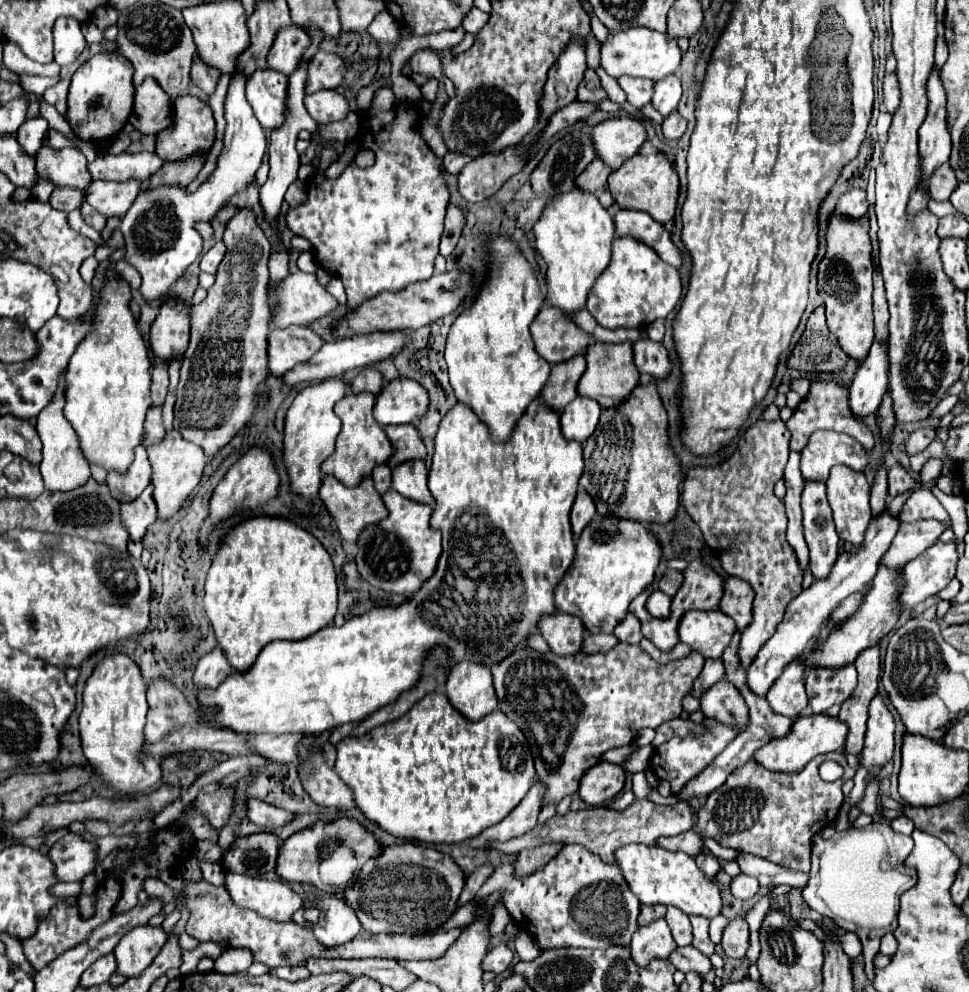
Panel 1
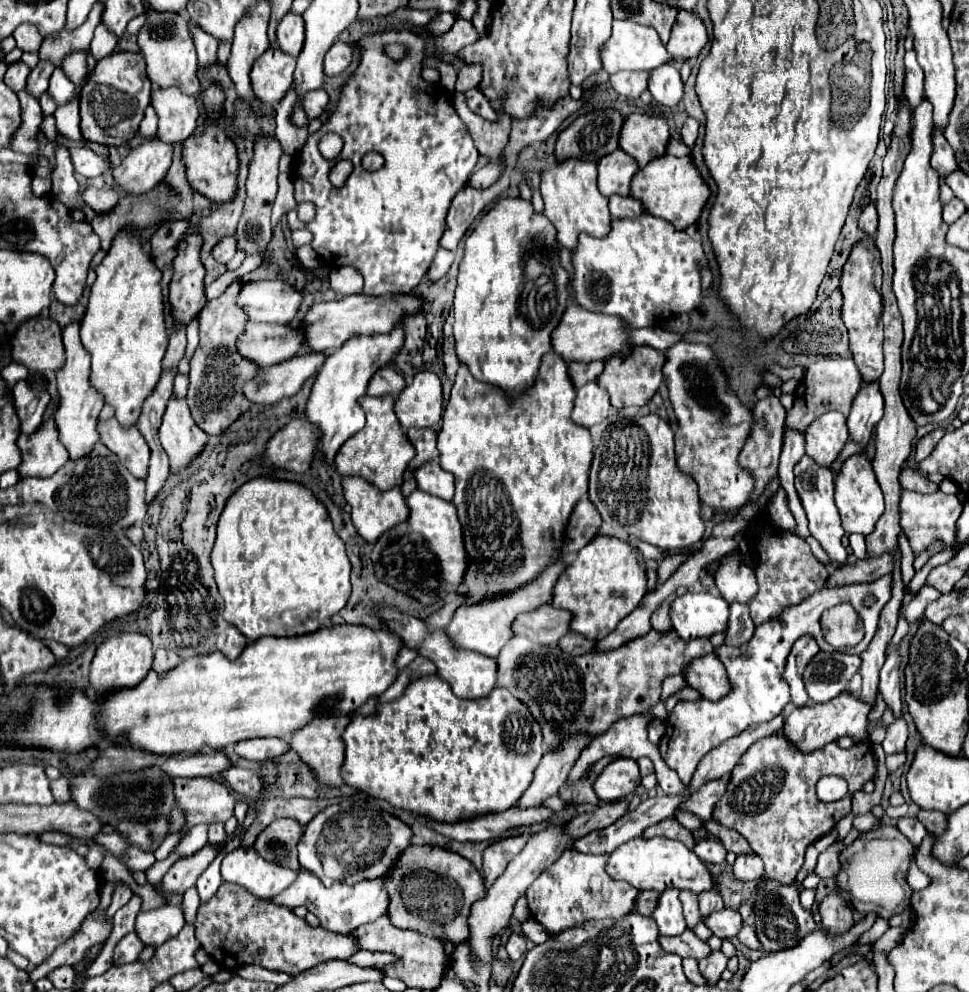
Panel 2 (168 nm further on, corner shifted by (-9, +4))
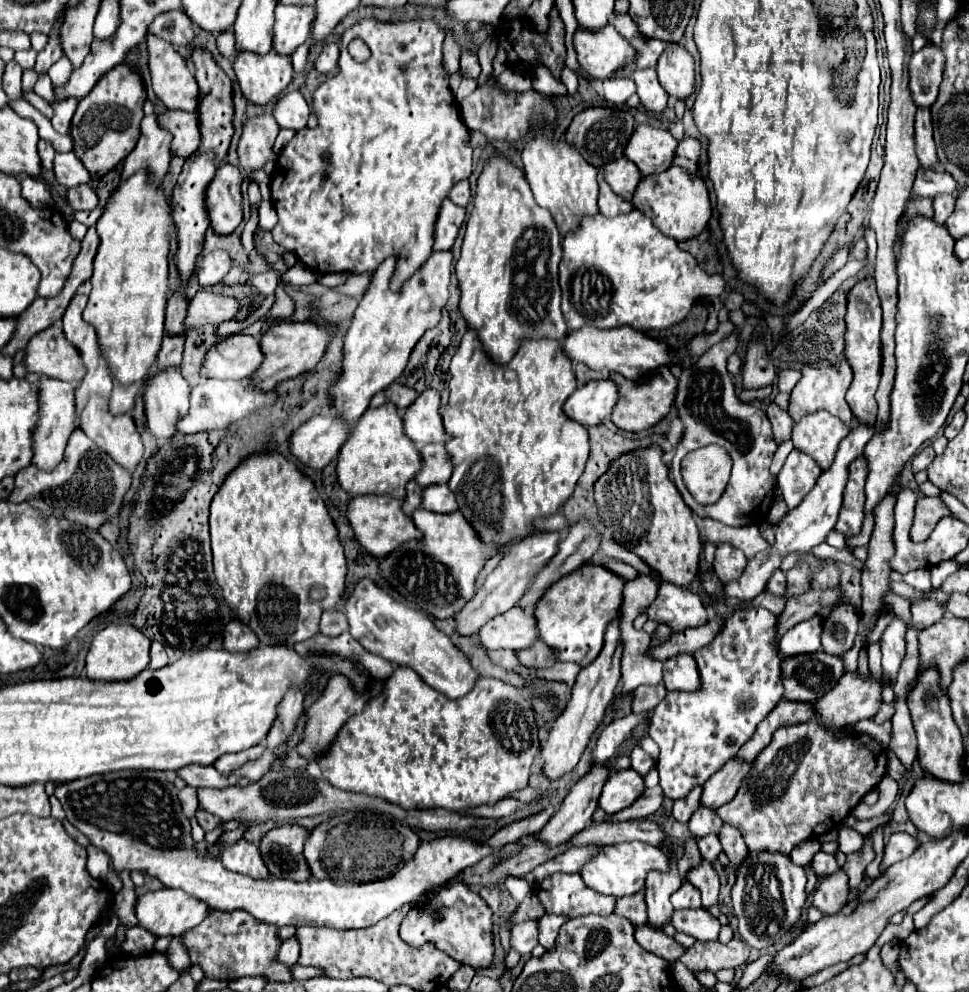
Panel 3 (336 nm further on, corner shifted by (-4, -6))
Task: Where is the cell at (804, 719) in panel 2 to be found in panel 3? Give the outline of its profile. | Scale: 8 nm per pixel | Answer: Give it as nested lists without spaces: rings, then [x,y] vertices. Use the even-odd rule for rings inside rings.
[[[858,672],[844,674],[834,690],[830,690],[826,696],[822,696],[822,700],[814,702],[814,712],[818,712],[818,716],[820,716],[818,722],[828,730],[842,730],[842,728],[854,726],[860,720],[874,718],[874,714],[878,712],[878,708],[882,704],[880,688],[882,688],[882,684],[876,678],[862,680]]]

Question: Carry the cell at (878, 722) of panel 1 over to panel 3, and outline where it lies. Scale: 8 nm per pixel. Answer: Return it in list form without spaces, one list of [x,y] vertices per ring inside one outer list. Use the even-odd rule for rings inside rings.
[[[896,616],[890,626],[886,628],[886,632],[882,634],[882,670],[888,676],[888,680],[894,684],[900,664],[904,660],[906,654],[906,642],[904,642],[904,632],[906,626],[904,622]]]

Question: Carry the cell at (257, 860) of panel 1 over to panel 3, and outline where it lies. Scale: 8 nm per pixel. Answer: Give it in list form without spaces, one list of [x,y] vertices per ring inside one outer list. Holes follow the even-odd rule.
[[[298,824],[276,826],[264,834],[260,852],[272,876],[290,878],[296,882],[304,882],[310,878],[310,870],[302,854],[306,838],[308,830]]]

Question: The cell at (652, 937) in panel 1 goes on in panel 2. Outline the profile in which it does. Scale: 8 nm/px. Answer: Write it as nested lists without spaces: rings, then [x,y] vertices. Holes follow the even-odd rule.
[[[667,888],[661,892],[659,906],[653,912],[653,920],[657,922],[659,932],[663,936],[675,936],[685,930],[685,918],[677,888]]]

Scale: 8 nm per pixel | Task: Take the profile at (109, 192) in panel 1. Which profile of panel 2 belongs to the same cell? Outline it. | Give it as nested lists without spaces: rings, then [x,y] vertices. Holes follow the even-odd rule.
[[[157,136],[133,148],[119,168],[113,170],[115,182],[129,194],[145,194],[153,190],[171,166],[173,146],[161,142]]]

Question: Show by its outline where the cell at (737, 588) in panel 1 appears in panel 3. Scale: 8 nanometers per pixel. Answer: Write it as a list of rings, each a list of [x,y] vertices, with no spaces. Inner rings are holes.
[[[730,544],[716,546],[714,572],[720,578],[720,582],[726,584],[726,580],[734,580],[734,576],[742,574],[742,568],[746,568],[746,556],[740,550],[732,548]]]

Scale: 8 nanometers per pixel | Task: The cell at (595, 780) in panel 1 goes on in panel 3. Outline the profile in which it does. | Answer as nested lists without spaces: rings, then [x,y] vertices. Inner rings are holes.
[[[632,768],[612,772],[602,788],[598,798],[598,806],[606,814],[614,814],[626,806],[630,806],[644,792],[644,780]]]

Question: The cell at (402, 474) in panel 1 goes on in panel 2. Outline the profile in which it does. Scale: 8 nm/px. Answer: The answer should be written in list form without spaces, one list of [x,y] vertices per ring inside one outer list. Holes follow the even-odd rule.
[[[437,460],[423,464],[415,472],[415,480],[417,480],[419,490],[443,500],[453,500],[453,490],[455,490],[453,474],[445,472]]]

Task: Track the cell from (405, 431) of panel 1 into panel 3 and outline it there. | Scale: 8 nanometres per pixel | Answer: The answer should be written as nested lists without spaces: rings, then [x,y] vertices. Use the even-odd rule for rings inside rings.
[[[442,444],[422,446],[420,456],[422,456],[422,472],[418,472],[418,478],[414,478],[420,486],[448,482],[452,474],[452,466],[450,466],[450,458],[446,456],[446,450]]]

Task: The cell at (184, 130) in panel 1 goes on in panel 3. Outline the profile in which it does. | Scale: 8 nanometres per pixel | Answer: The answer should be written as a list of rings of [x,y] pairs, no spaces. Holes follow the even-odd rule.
[[[224,164],[206,190],[206,210],[218,234],[230,234],[242,222],[242,174],[236,166]]]

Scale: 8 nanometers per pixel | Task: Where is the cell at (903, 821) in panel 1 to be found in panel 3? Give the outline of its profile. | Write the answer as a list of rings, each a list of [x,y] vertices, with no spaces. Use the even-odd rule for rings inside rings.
[[[896,832],[890,836],[886,850],[884,850],[884,860],[882,860],[882,870],[886,870],[888,866],[896,864],[898,860],[904,860],[909,857],[919,846],[918,840],[906,832]]]

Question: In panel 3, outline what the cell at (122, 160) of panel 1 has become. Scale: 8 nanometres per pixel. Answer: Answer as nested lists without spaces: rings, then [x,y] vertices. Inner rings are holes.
[[[74,152],[56,154],[54,174],[56,174],[56,180],[66,188],[74,188],[78,184],[88,184],[92,180],[90,172],[86,172],[86,166],[82,166],[82,162],[74,156]]]

